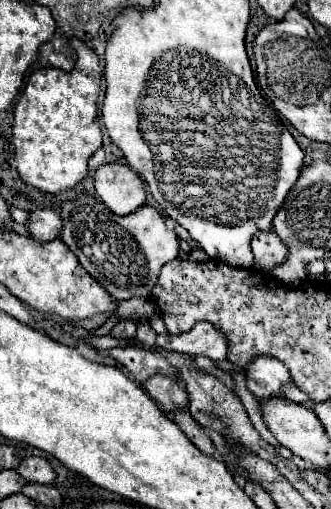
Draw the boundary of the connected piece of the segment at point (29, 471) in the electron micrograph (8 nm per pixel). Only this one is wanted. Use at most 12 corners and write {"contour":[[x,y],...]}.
{"contour":[[24,457],[18,473],[30,483],[52,483],[56,473],[44,457]]}

